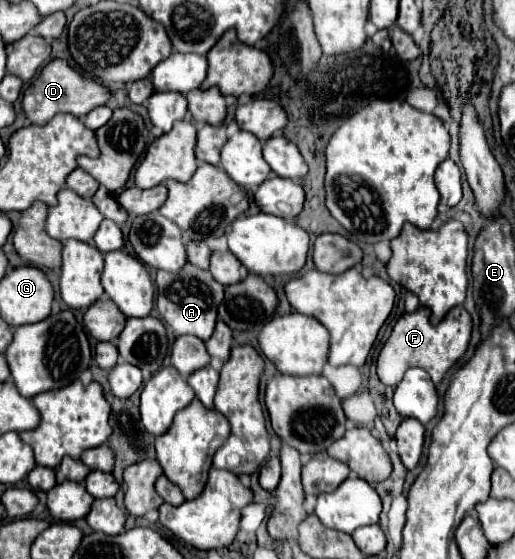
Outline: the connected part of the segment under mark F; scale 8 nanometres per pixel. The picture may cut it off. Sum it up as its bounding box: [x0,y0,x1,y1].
[378,305,472,387]

